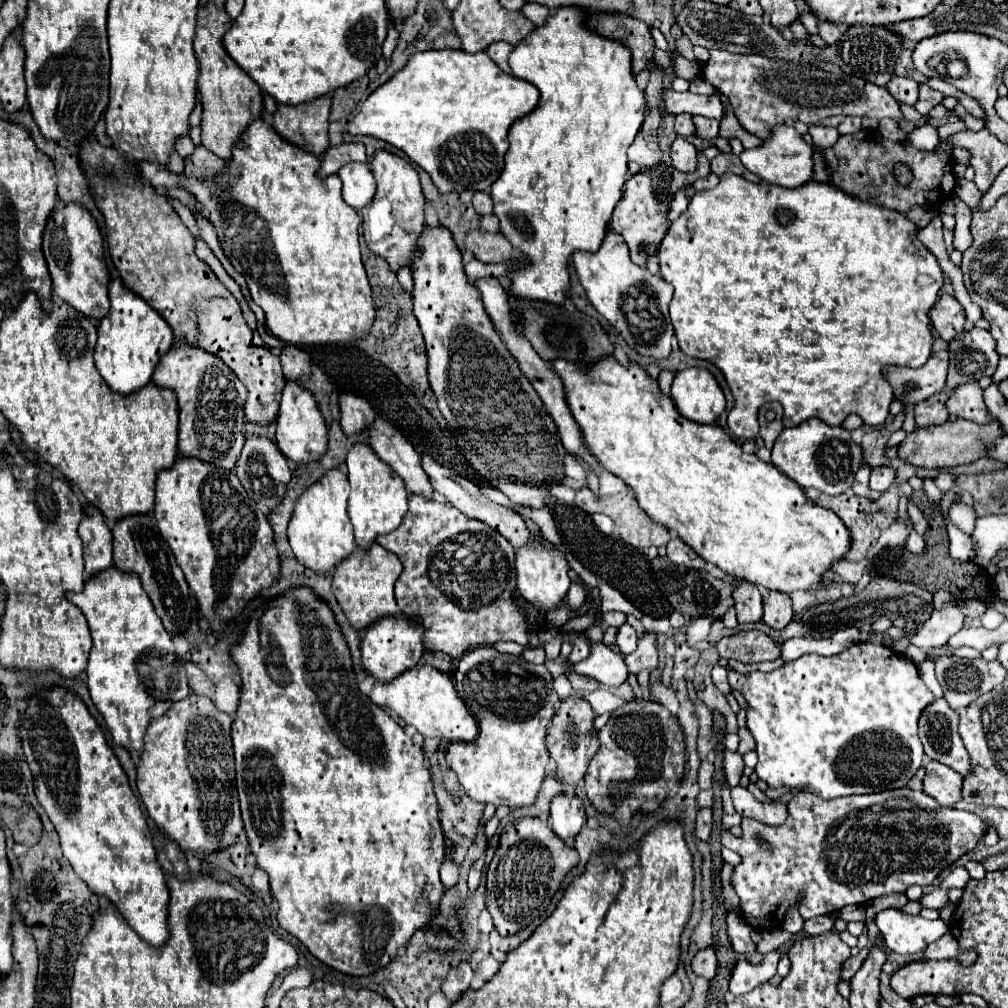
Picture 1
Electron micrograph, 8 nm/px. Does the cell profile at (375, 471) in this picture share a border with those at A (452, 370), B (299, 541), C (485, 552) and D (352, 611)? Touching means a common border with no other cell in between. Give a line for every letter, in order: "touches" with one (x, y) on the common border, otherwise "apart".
A: apart
B: touches (347, 506)
C: touches (400, 522)
D: touches (366, 548)

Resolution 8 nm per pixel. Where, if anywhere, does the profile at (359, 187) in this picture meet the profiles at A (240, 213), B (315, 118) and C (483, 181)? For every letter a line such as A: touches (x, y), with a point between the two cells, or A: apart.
A: touches (343, 197)
B: apart
C: apart

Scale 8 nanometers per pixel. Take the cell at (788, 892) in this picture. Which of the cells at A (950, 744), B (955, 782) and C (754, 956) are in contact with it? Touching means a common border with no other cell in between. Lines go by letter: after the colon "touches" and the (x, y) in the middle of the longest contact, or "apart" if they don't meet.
A: apart
B: touches (935, 800)
C: touches (746, 919)

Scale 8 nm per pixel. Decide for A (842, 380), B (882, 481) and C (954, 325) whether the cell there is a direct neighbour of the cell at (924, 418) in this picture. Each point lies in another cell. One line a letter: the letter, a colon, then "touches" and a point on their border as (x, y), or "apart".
A: apart
B: apart
C: apart

